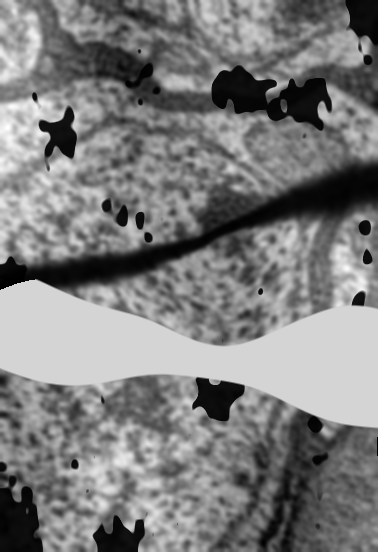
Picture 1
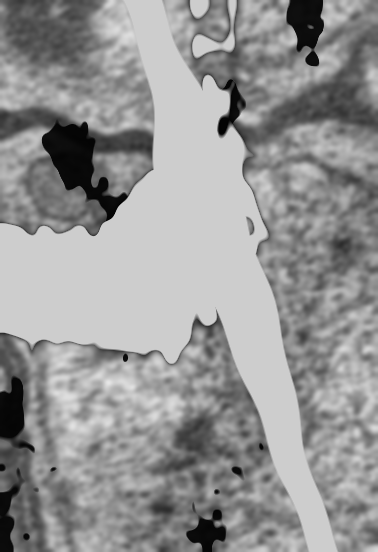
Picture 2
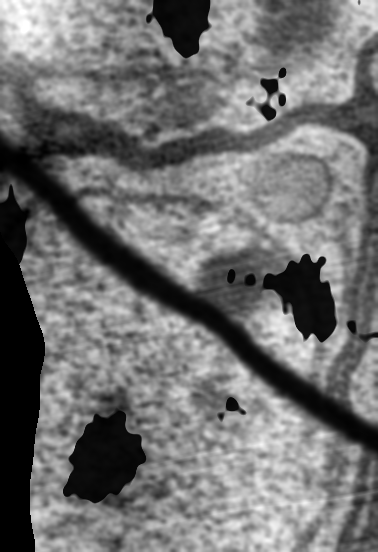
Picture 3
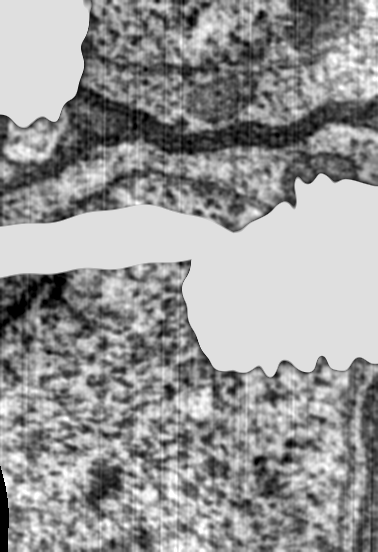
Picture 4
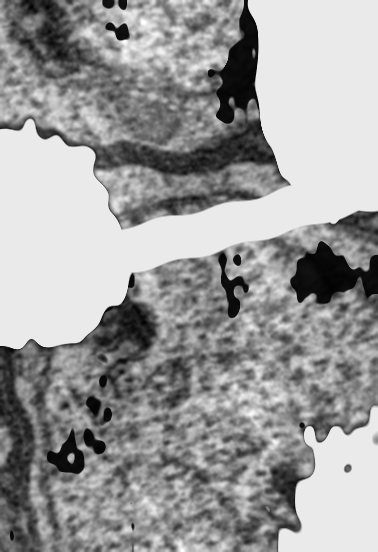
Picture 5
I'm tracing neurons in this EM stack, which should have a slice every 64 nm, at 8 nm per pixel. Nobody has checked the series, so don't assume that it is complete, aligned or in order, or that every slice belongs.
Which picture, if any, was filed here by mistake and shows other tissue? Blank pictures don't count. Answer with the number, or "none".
none

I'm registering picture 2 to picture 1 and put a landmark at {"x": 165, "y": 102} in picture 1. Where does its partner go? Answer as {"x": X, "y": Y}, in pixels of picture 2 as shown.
{"x": 260, "y": 141}

